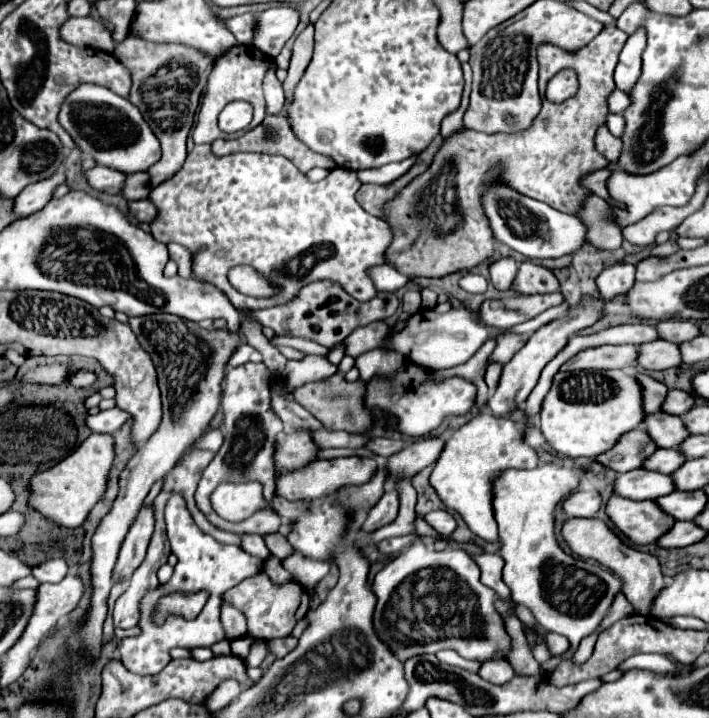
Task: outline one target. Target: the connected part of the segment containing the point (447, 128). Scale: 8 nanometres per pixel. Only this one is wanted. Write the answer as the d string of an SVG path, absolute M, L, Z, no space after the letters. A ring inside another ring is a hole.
M463 64L463 70L465 70L465 86L463 89L461 106L459 106L457 112L449 114L449 116L443 120L443 124L441 124L441 136L443 136L443 138L453 136L455 132L461 132L461 130L465 128L465 126L463 126L463 114L465 114L465 110L467 110L469 105L473 74L471 74L471 66L469 66L469 64Z

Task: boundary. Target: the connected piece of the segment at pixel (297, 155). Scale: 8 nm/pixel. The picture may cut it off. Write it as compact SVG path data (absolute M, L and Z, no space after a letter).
M275 114L275 116L265 116L263 124L255 126L255 130L249 130L245 132L243 136L239 138L233 138L233 140L217 140L213 142L213 152L217 156L227 156L227 154L233 154L233 152L263 152L263 154L281 154L285 158L289 158L301 172L307 172L311 170L313 166L323 166L323 168L333 168L335 162L329 158L329 156L321 156L317 152L311 152L303 142L297 140L297 136L291 132L291 122L287 116L283 114Z

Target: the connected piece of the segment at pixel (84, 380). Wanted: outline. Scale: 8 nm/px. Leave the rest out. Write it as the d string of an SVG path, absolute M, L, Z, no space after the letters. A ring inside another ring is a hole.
M79 370L75 372L71 378L69 378L69 384L77 386L77 388L85 388L85 386L91 386L95 382L95 374L93 372L87 372L87 370Z

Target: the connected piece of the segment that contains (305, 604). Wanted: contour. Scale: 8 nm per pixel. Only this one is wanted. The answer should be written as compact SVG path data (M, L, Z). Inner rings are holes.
M259 572L251 578L245 578L237 586L227 592L227 602L235 604L245 616L249 634L259 634L259 638L277 638L287 636L295 628L295 624L309 612L309 594L303 590L301 584L275 584L269 580L267 574Z

